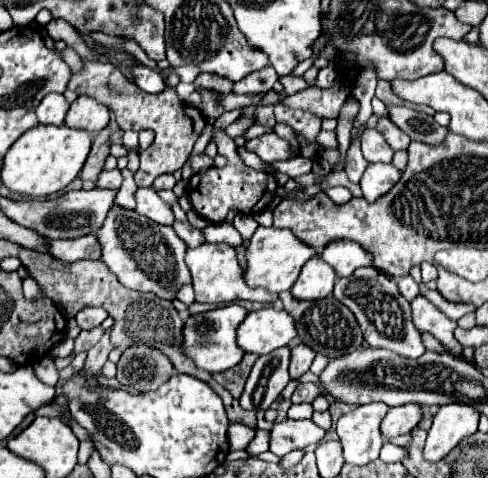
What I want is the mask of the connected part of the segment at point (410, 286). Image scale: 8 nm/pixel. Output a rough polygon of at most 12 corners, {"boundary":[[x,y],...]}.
{"boundary":[[409,274],[397,286],[407,300],[419,294],[419,286]]}

